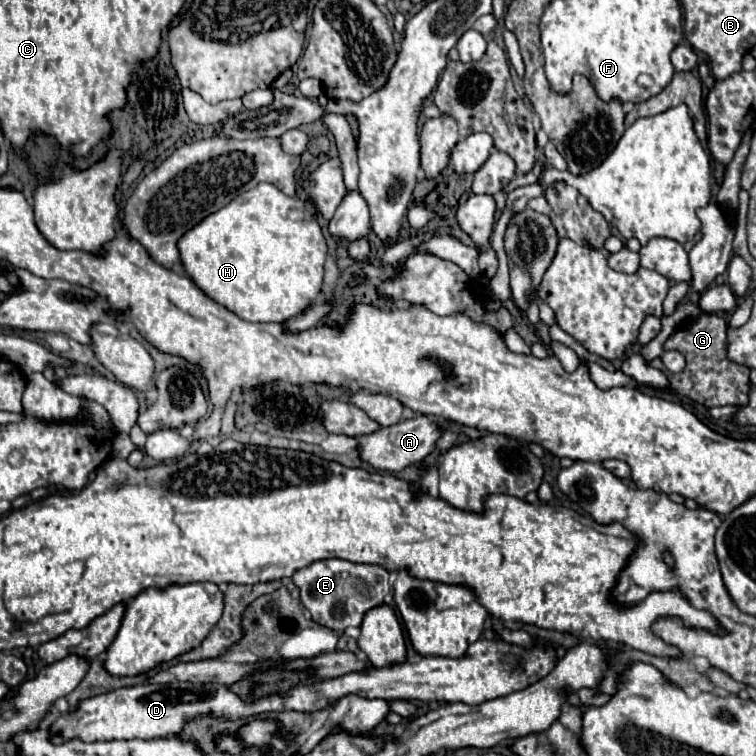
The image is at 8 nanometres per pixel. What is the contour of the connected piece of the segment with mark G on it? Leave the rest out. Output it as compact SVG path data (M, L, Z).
M705 313L695 319L687 319L679 325L679 329L663 343L663 349L679 351L687 365L681 373L669 373L659 357L647 361L647 365L665 373L669 387L677 393L705 405L705 407L719 407L719 405L735 405L745 407L749 403L749 369L737 363L729 363L725 355L725 339L727 339L727 323L725 319L717 317L715 313Z

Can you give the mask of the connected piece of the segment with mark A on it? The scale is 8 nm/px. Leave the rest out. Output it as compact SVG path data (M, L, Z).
M417 415L413 419L405 419L405 421L399 421L395 425L381 427L375 433L357 437L357 443L359 443L359 451L361 451L363 461L373 465L375 469L397 473L403 467L421 463L429 453L433 453L435 445L437 445L437 439L441 435L443 435L443 431L441 431L441 427L435 419L431 419L427 415Z

